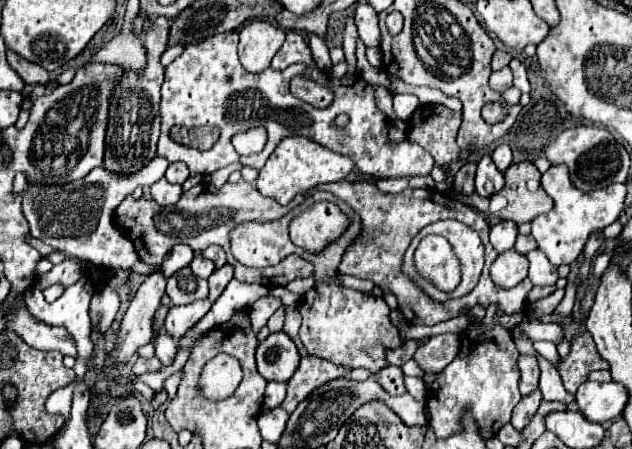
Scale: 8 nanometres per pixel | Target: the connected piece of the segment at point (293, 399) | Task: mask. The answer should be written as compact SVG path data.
M317 356L301 358L301 364L295 374L291 376L291 380L288 381L287 398L281 404L281 408L291 414L297 408L297 404L303 402L309 396L309 392L313 392L317 386L321 386L333 378L347 376L349 372L351 372L351 368L335 366L333 362L317 358Z

